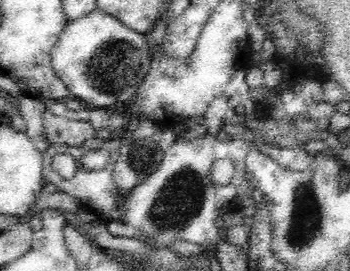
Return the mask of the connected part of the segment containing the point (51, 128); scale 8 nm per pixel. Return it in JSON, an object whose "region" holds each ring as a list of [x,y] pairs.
{"region":[[[46,109],[43,113],[44,130],[51,143],[67,144],[81,149],[83,142],[96,136],[96,130],[89,120],[78,121],[54,115]]]}

